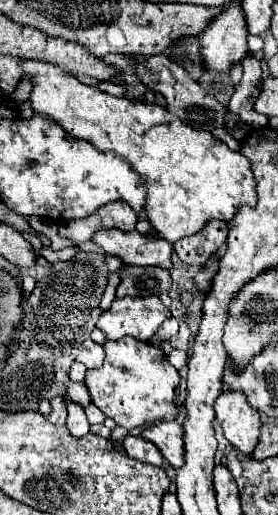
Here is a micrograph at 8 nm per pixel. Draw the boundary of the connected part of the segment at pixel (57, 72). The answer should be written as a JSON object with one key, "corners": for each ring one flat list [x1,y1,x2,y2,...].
{"corners":[[34,62,34,70,24,70,24,76,32,80,34,114,46,116,68,134,92,142,98,150,112,150,130,162,146,186,144,212,164,240,176,242,192,236,212,218,230,222,238,206,256,204,250,162,210,132,182,124,178,116,158,104,116,98,98,86,82,84,52,64]]}

